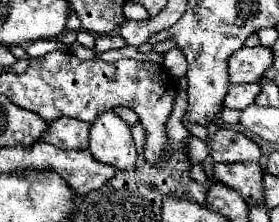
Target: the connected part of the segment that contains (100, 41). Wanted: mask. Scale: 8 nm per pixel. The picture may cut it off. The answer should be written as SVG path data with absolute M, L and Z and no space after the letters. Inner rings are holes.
M100 35L96 39L96 51L98 53L104 53L108 49L120 49L124 45L126 45L126 41L120 35Z

